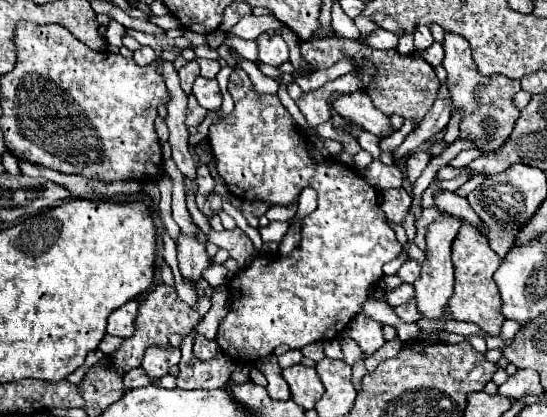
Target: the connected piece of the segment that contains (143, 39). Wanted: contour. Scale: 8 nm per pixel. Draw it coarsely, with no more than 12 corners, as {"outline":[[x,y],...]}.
{"outline":[[126,29],[140,45],[150,45],[160,55],[162,45],[154,35]]}

